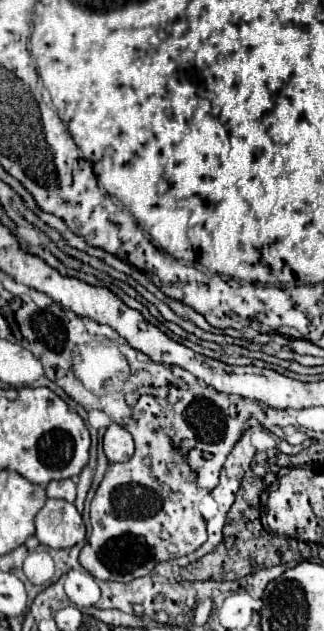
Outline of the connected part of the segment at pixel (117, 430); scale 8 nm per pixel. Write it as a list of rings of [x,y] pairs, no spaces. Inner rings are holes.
[[[120,424],[108,426],[104,434],[104,454],[110,462],[128,462],[134,454],[134,440],[128,430],[124,430]]]

